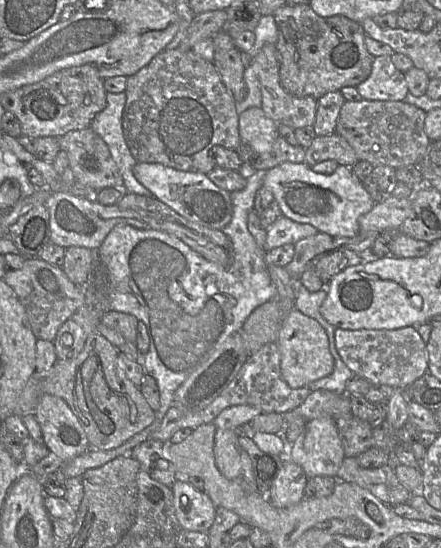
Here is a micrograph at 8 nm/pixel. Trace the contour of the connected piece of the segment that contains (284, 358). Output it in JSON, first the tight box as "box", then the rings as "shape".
{"box":[276,307,334,388],"shape":[[[295,307],[282,321],[276,343],[281,354],[281,376],[291,388],[307,386],[310,382],[328,376],[334,370],[334,358],[329,350],[324,328]]]}

